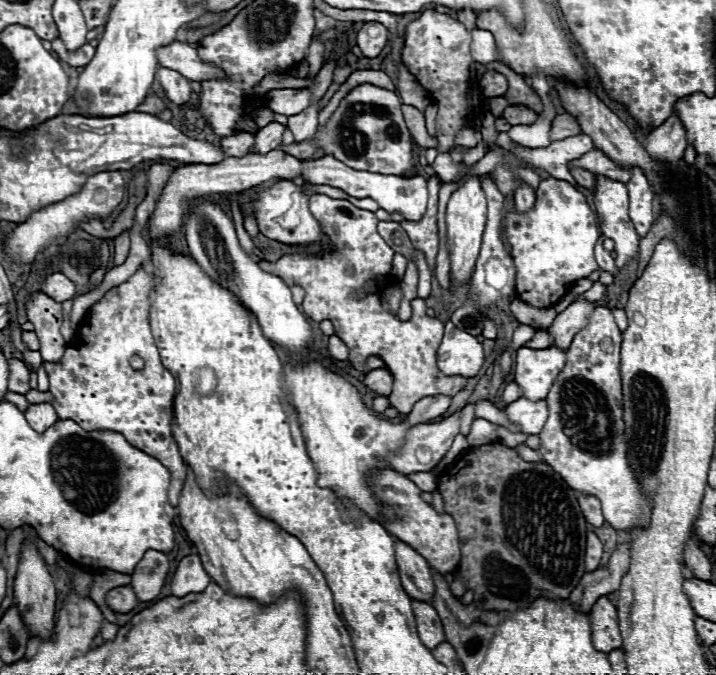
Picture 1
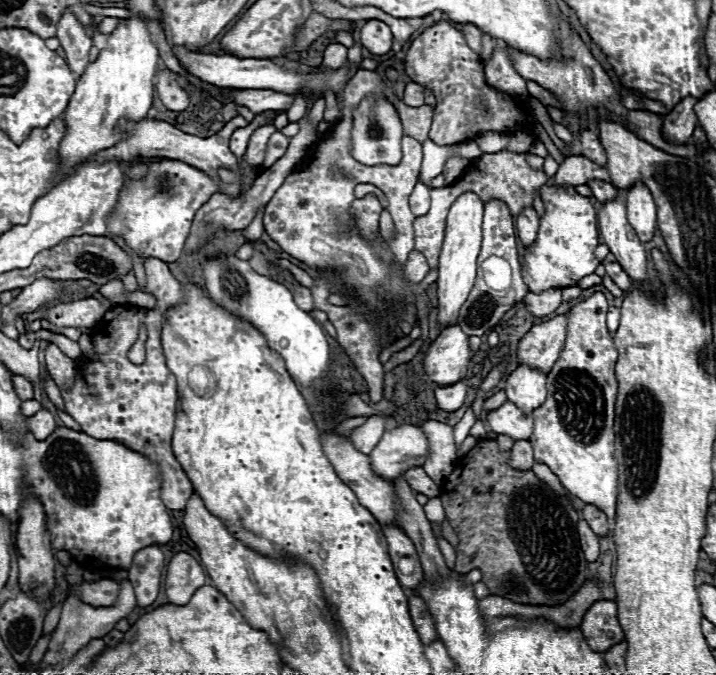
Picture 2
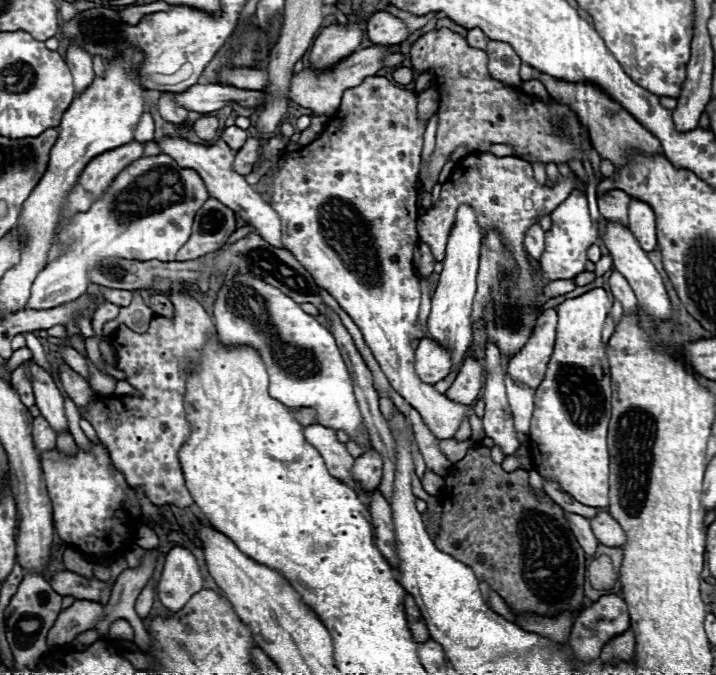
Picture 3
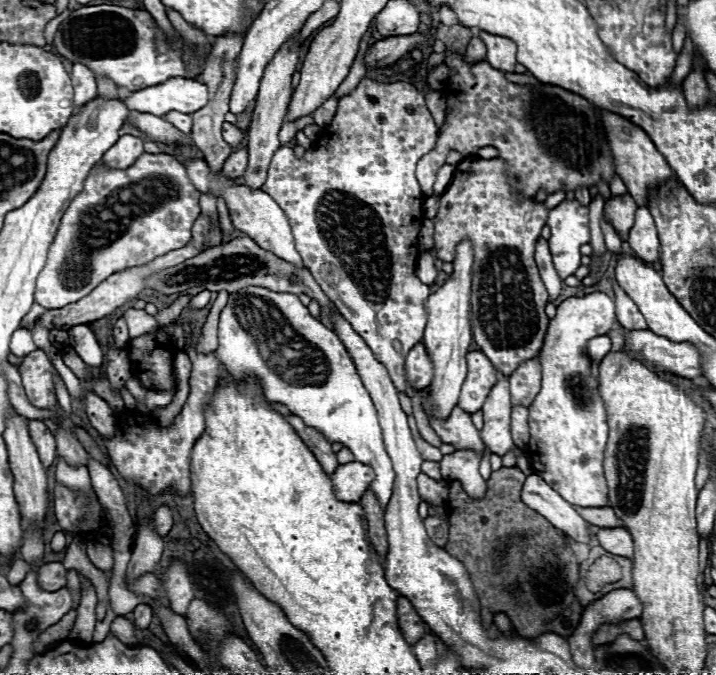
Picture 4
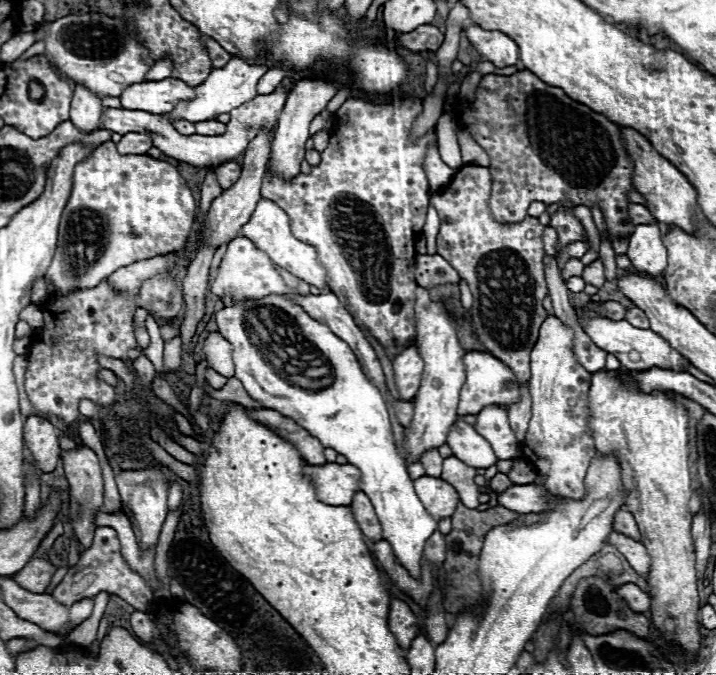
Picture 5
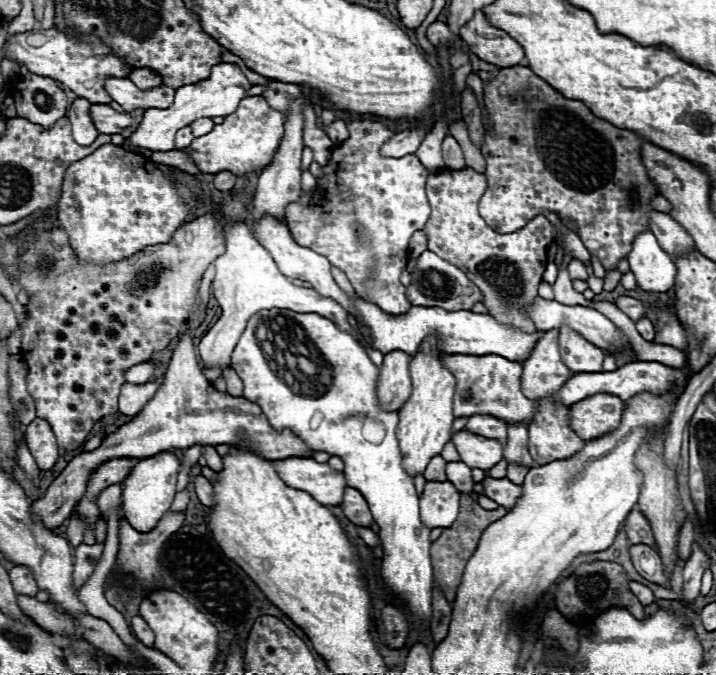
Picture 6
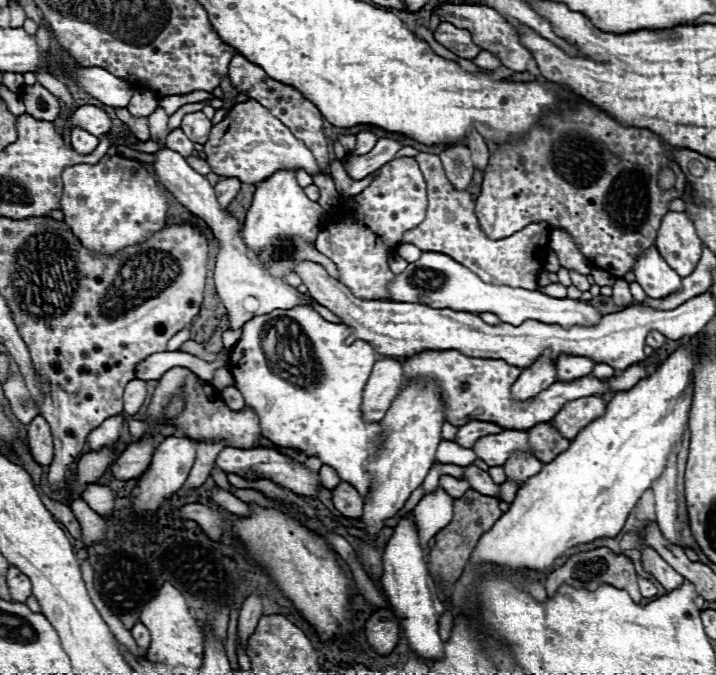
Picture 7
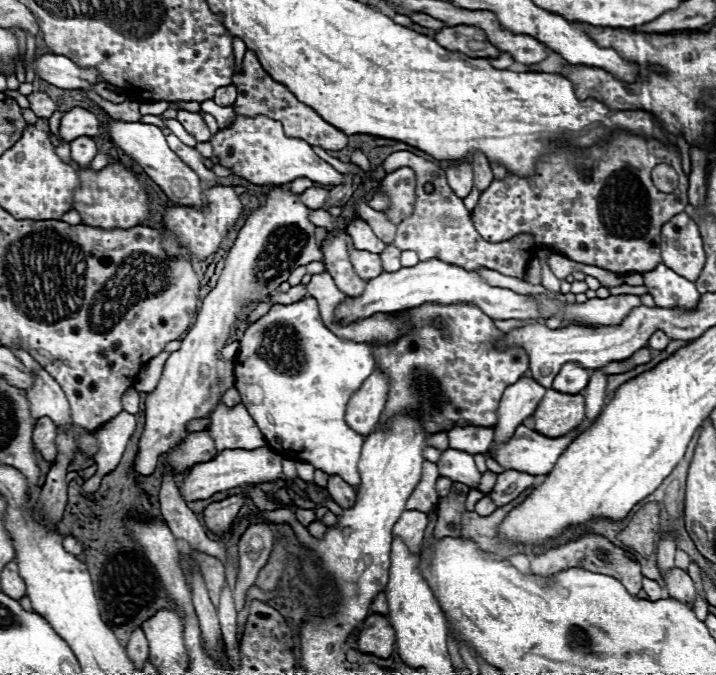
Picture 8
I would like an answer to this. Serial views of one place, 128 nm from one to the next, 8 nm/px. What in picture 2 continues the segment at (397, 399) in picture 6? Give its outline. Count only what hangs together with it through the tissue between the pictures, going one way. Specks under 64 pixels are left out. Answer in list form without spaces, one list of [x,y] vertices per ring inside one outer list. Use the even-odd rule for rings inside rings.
[[[448,326],[430,344],[424,358],[424,370],[432,382],[450,386],[466,376],[472,358],[470,338],[458,326]]]

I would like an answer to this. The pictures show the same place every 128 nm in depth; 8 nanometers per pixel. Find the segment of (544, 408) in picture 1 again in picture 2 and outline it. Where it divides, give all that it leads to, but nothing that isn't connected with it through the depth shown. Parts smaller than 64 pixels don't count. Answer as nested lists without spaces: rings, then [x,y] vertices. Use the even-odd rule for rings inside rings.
[[[506,402],[502,408],[488,414],[492,432],[506,434],[514,440],[528,440],[534,430],[534,414],[524,414],[516,404]]]

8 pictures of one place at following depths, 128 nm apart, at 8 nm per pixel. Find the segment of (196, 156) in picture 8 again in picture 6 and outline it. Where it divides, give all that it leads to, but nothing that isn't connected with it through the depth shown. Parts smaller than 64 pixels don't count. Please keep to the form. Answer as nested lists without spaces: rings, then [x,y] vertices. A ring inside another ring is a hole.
[[[184,126],[182,130],[178,130],[176,132],[176,148],[186,148],[186,146],[190,146],[190,142],[192,142],[192,128],[190,126]]]

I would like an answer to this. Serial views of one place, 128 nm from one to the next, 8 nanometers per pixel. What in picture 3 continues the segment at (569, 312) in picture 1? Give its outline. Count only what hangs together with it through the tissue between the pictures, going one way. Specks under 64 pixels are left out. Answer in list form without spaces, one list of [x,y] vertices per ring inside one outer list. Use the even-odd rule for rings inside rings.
[[[546,310],[538,316],[536,326],[524,344],[524,348],[510,358],[508,374],[514,382],[522,382],[530,388],[536,388],[546,374],[546,366],[552,358],[556,344],[556,310]]]

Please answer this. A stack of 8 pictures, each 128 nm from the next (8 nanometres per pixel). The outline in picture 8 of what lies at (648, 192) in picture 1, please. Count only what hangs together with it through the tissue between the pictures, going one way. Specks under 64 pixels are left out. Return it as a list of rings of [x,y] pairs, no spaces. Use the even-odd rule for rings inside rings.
[[[658,262],[656,268],[644,272],[642,278],[644,278],[644,286],[648,288],[648,292],[652,294],[658,306],[690,308],[700,298],[694,282],[674,274],[662,262]]]

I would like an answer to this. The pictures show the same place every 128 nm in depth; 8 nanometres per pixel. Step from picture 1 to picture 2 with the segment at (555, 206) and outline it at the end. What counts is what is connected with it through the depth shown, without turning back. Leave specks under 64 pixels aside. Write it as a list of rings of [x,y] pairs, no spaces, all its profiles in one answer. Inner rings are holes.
[[[542,186],[540,196],[544,202],[544,216],[536,240],[526,246],[522,260],[522,278],[530,292],[542,294],[550,288],[576,286],[580,278],[594,274],[600,260],[594,256],[598,246],[596,212],[586,196],[580,196],[572,186]]]

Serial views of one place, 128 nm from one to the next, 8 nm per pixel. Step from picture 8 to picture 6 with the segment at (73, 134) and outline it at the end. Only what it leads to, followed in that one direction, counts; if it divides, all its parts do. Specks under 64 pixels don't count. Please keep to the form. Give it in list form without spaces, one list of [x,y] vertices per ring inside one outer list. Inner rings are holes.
[[[94,104],[90,108],[92,120],[102,134],[120,134],[124,128],[132,126],[136,118],[128,112],[116,112],[108,104]]]

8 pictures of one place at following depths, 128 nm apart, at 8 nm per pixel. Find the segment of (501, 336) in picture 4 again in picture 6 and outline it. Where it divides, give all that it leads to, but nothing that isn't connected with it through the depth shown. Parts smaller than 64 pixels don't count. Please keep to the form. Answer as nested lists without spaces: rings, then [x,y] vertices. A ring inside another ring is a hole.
[[[472,168],[442,170],[428,176],[426,194],[432,206],[430,220],[424,228],[428,250],[458,266],[480,288],[488,316],[500,324],[532,334],[536,332],[536,326],[526,310],[538,296],[538,286],[546,270],[546,250],[556,238],[556,228],[544,216],[536,216],[512,234],[494,232],[478,214],[478,202],[484,190],[484,174],[478,174]]]

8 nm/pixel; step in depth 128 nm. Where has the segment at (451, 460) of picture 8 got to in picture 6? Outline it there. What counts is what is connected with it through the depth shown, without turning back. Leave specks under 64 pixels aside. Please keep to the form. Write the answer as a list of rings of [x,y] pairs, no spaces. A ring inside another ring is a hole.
[[[486,478],[482,486],[484,494],[504,508],[514,508],[518,498],[522,498],[522,486],[512,484],[508,478]]]

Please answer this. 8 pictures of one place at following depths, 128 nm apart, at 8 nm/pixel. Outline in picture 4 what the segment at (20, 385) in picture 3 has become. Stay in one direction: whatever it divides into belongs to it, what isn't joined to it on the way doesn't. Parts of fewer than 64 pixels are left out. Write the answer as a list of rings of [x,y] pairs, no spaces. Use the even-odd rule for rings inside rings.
[[[34,350],[22,358],[18,370],[30,404],[36,408],[50,408],[56,402],[56,396],[52,396],[54,394],[52,374],[56,372],[56,368],[50,364],[48,356],[42,350]]]

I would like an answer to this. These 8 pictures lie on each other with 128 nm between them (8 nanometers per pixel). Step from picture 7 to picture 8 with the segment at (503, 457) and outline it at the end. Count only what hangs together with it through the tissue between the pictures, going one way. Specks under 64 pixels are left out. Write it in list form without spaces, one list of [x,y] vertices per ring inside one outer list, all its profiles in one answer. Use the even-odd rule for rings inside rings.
[[[518,426],[514,436],[508,442],[496,444],[488,450],[488,456],[494,458],[504,468],[514,468],[526,474],[544,476],[554,468],[558,456],[568,448],[568,444],[582,432],[582,428],[572,430],[560,438],[546,438],[526,426]]]

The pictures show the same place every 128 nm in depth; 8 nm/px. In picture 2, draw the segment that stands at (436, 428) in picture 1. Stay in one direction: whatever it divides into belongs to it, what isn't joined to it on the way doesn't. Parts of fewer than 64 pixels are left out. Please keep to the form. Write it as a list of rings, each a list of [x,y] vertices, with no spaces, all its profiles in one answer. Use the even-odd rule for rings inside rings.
[[[402,424],[386,430],[368,454],[378,476],[392,480],[410,468],[422,468],[428,458],[428,438],[420,426]]]

